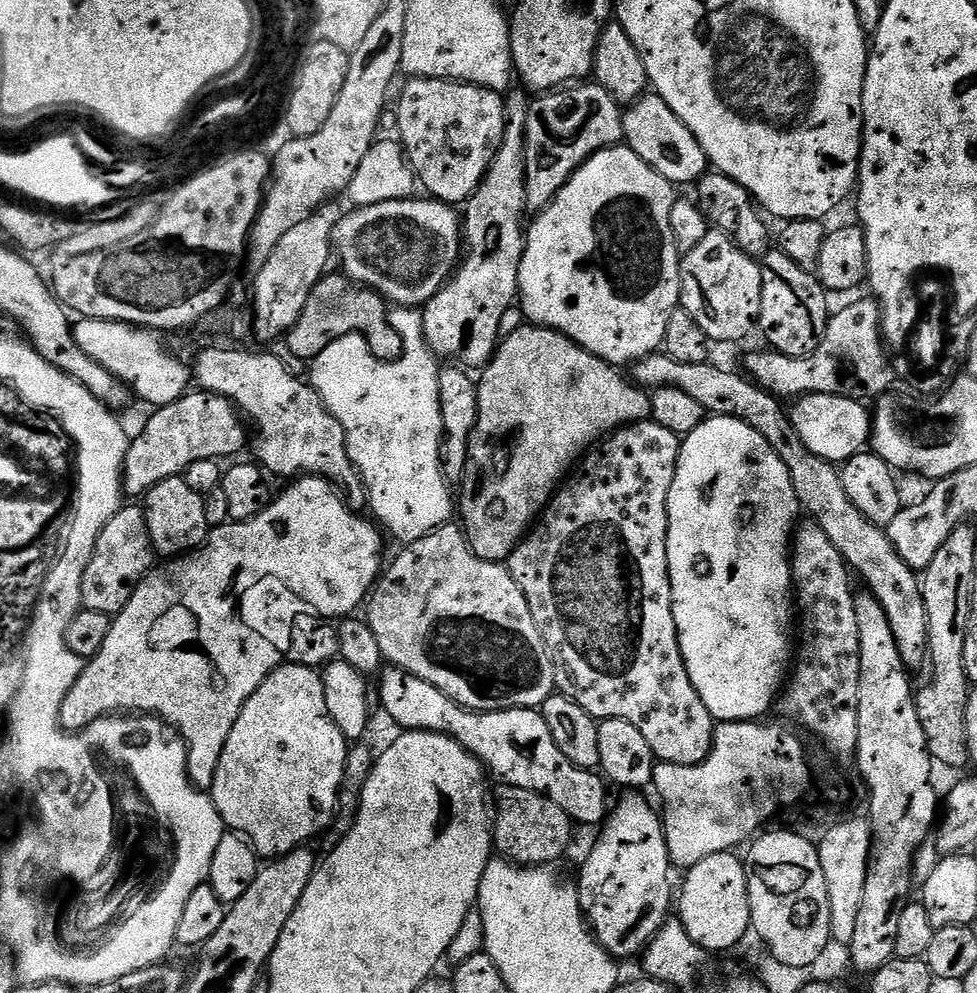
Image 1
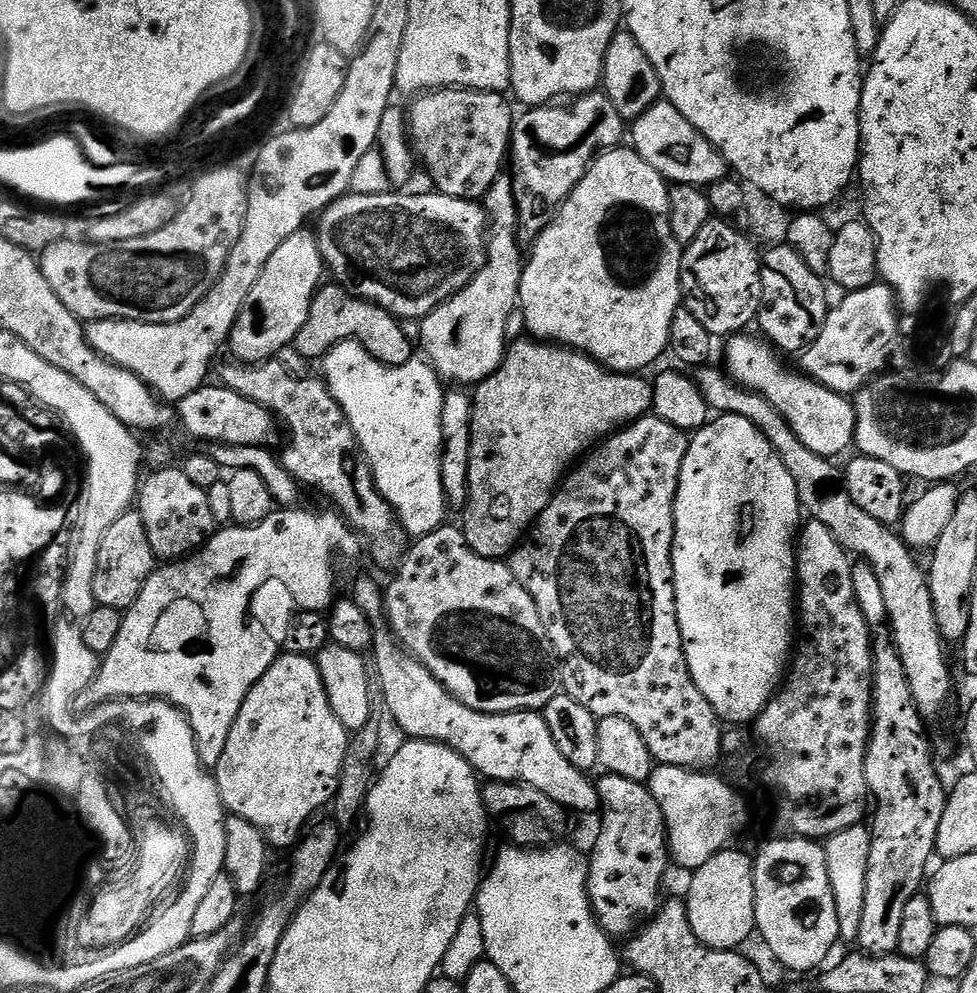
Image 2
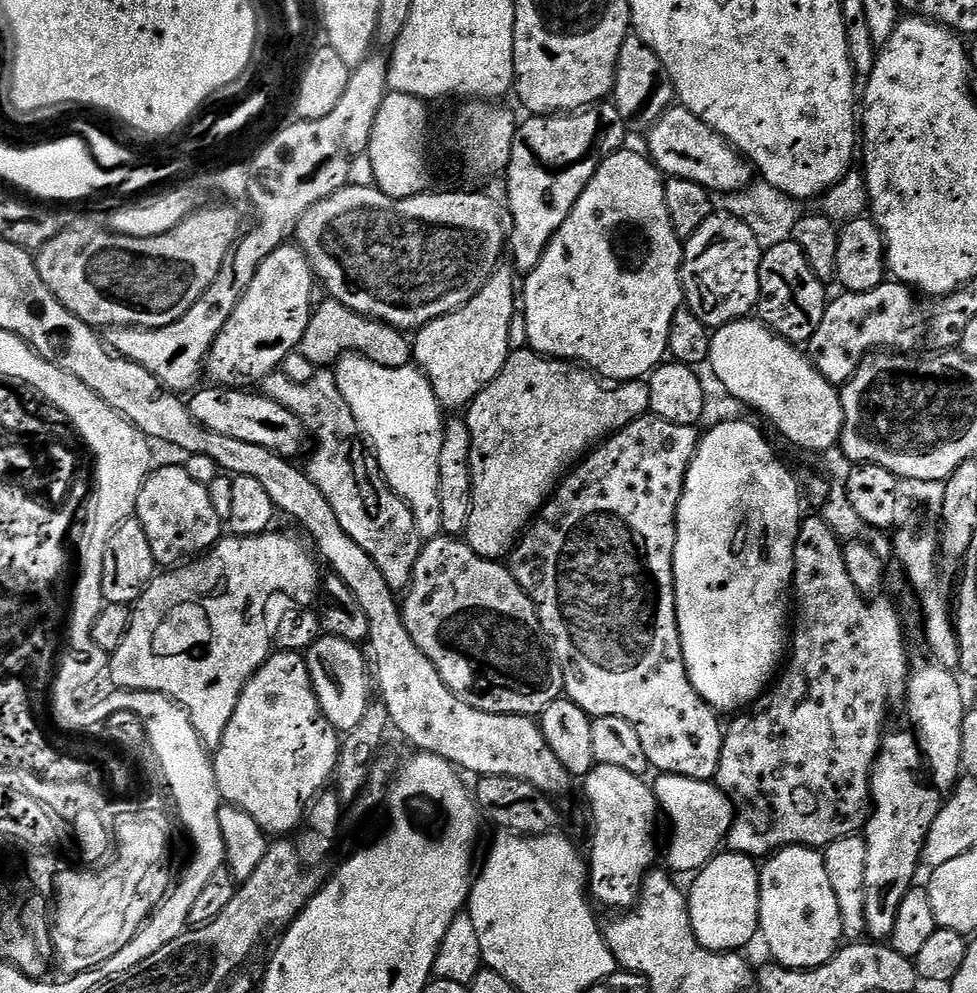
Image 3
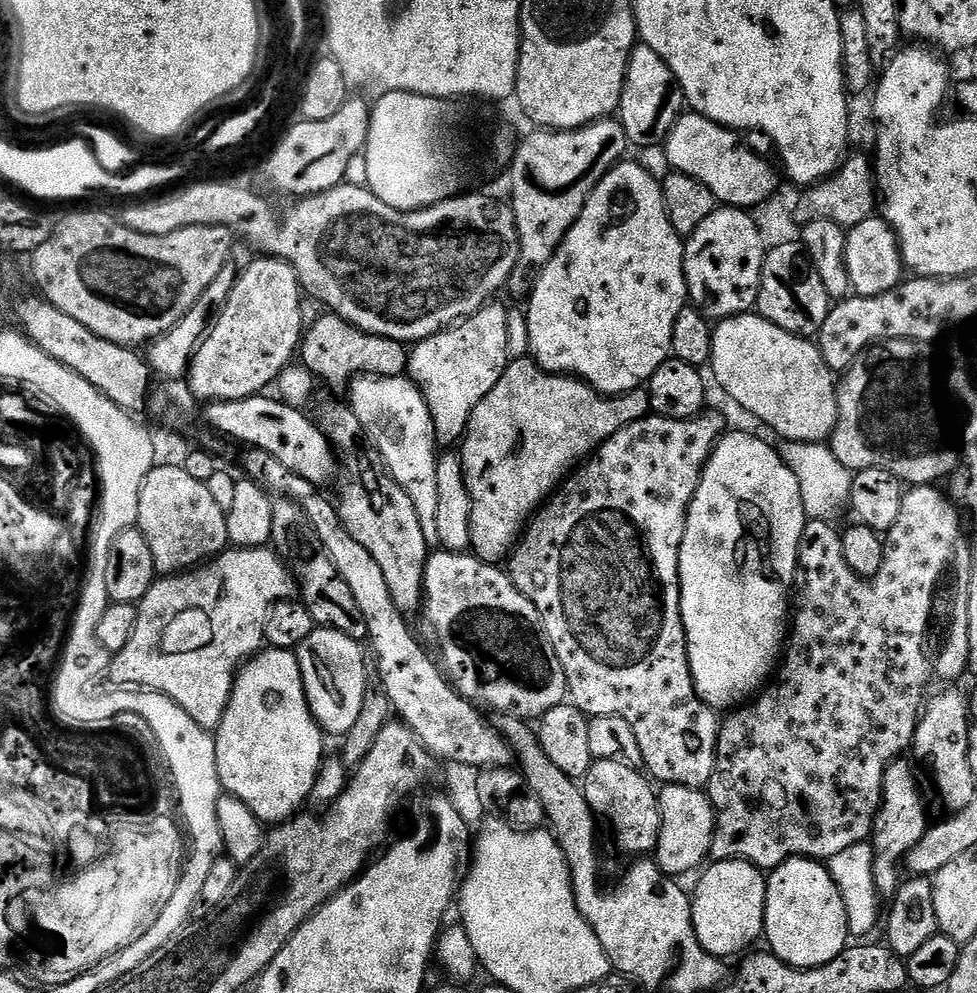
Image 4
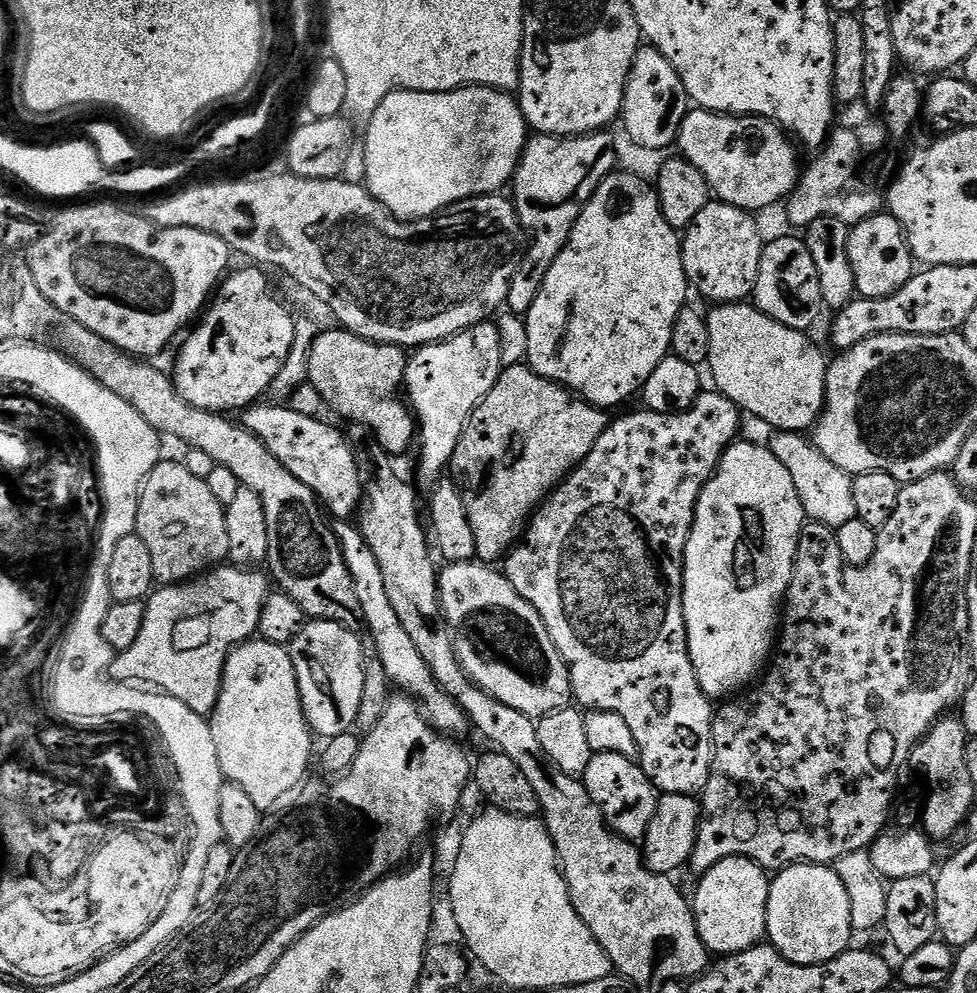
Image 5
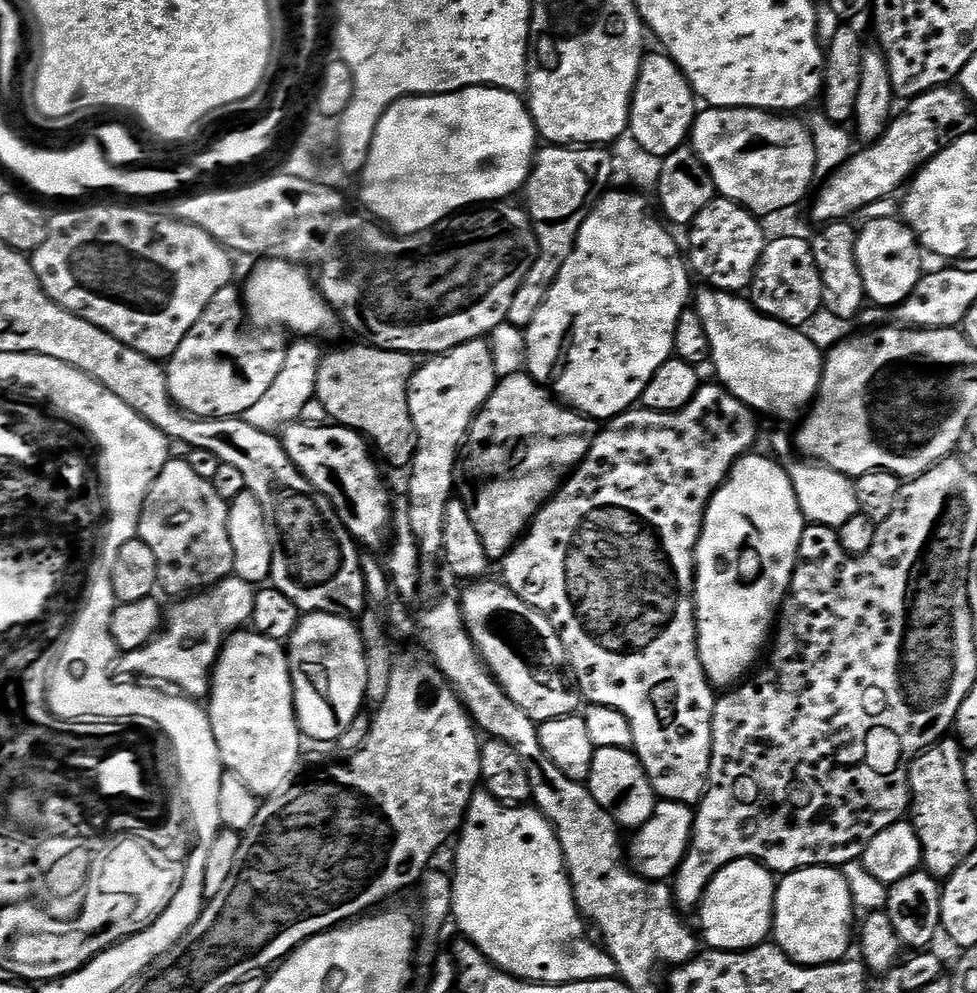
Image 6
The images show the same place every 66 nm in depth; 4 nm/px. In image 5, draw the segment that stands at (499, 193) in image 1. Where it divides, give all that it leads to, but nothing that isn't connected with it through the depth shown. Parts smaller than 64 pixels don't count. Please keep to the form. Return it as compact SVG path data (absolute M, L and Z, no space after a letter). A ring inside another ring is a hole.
M492 322L475 324L449 340L439 340L437 344L425 344L408 356L408 365L402 385L407 403L418 421L418 448L420 444L420 480L428 486L435 486L442 478L440 472L452 463L452 455L462 438L472 412L490 394L494 382L498 382L504 368L502 360L502 346L500 345L500 331Z

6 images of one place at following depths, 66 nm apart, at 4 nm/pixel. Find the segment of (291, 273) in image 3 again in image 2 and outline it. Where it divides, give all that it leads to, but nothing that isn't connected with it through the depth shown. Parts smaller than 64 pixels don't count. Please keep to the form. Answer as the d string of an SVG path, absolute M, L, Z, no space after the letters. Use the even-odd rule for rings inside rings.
M301 230L290 234L278 250L266 262L262 270L262 278L258 278L258 286L250 290L250 298L246 298L246 306L242 306L242 314L238 314L238 322L234 322L234 330L228 338L227 347L237 361L249 366L262 364L279 357L284 347L295 345L298 330L306 326L306 318L310 318L310 306L321 287L320 275L325 275L324 259L320 247L316 244L316 234L312 230Z

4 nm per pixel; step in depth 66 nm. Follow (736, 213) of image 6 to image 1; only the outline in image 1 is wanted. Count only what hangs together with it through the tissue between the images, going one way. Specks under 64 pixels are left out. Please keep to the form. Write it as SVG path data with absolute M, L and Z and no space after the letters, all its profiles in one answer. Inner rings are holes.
M710 230L694 250L683 253L680 261L680 302L706 330L708 339L720 344L744 340L757 327L762 310L761 265L747 256L725 232Z

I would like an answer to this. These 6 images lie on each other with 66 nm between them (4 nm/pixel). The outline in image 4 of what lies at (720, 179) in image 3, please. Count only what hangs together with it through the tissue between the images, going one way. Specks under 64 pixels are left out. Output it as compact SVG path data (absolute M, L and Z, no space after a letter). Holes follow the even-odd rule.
M685 111L662 145L671 167L701 180L710 190L717 203L727 207L753 209L779 191L779 171L752 151L736 145L737 133L714 123L699 112Z

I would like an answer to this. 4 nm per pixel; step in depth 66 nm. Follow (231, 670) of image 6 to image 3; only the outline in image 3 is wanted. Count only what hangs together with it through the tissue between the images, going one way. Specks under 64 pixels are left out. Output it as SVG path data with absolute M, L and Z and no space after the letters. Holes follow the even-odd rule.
M273 651L246 682L238 706L234 706L230 726L226 726L220 747L215 749L214 767L221 797L250 814L265 834L276 838L292 834L288 832L301 827L312 801L329 787L338 762L340 741L338 729L326 718L318 702L307 659L299 652Z

